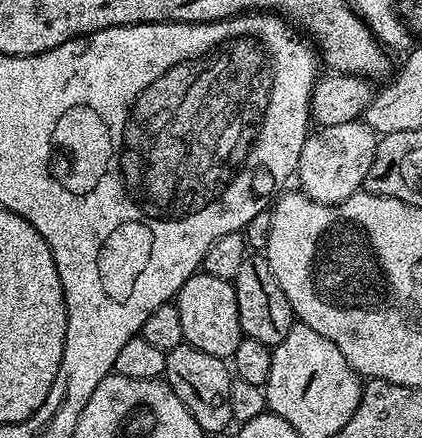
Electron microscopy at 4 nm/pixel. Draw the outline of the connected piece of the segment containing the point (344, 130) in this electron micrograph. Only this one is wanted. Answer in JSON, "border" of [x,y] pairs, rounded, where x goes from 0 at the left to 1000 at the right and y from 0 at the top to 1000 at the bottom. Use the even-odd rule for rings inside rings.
{"border":[[[855,272],[832,281],[763,285],[735,301],[718,326],[699,397],[699,413],[713,420],[706,422],[711,438],[746,463],[768,468],[801,468],[813,463],[813,454],[858,438],[879,363],[889,363],[896,320],[896,306]]]}

